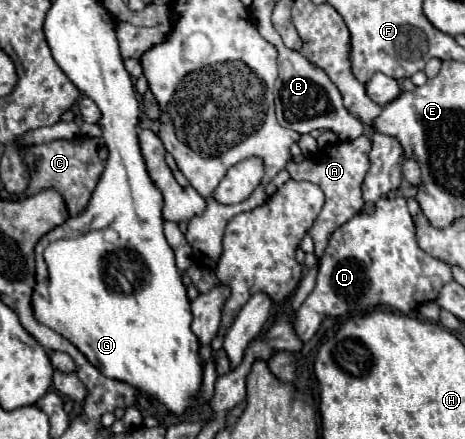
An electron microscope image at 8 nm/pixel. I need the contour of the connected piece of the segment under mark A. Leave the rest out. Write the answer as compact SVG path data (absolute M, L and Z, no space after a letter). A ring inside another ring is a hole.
M361 136L361 138L355 138L353 142L337 142L333 146L327 146L321 152L305 158L301 164L295 164L295 162L287 164L287 172L291 174L293 180L309 180L309 182L317 184L325 194L323 210L311 226L311 238L315 242L317 262L321 260L321 254L323 254L333 230L343 226L349 218L353 218L355 214L359 214L363 210L361 184L369 170L369 150L371 150L371 140L367 136Z

